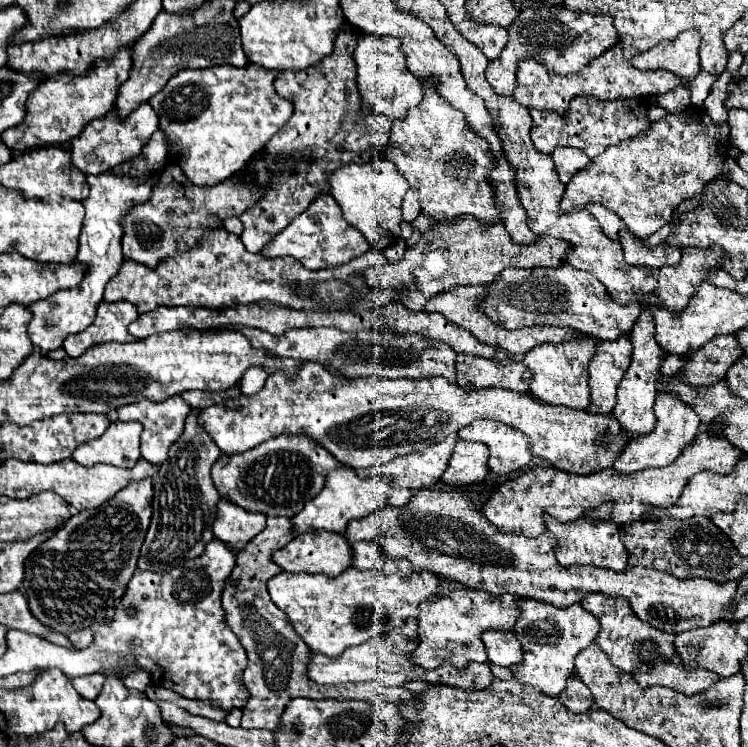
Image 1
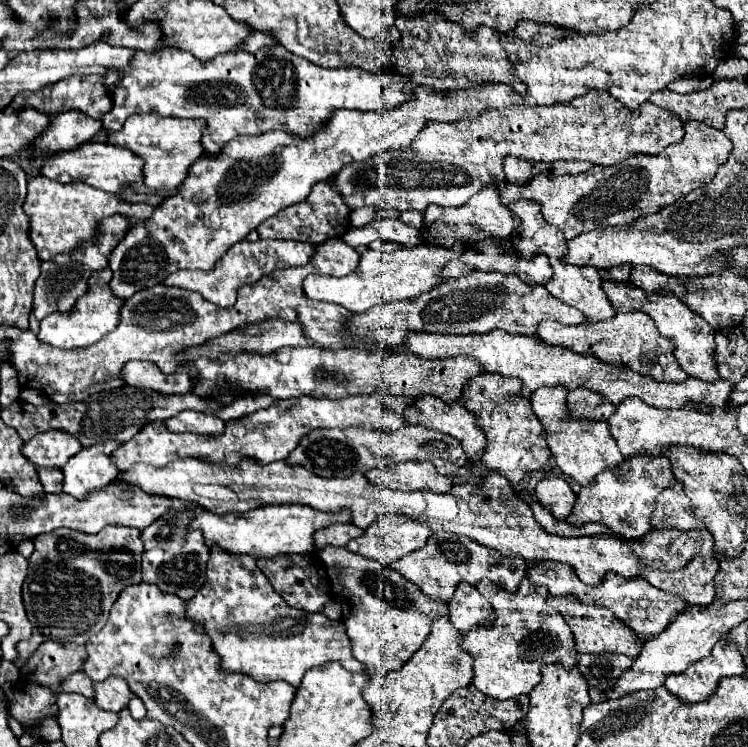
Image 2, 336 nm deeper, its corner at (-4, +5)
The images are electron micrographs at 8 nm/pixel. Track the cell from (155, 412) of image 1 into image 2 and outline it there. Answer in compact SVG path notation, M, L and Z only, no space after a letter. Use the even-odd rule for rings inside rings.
M182 411L174 419L166 419L168 431L178 433L198 433L198 435L218 435L224 431L224 421L216 415L206 415L200 411Z

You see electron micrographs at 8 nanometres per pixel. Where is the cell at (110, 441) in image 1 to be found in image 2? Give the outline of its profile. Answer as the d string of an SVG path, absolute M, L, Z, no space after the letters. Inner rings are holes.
M98 443L94 447L86 447L64 465L64 493L84 499L84 495L94 487L106 487L120 473L114 467L110 455L122 443Z

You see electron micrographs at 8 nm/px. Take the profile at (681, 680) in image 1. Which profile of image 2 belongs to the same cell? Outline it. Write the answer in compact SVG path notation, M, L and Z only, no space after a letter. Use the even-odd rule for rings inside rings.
M550 597L548 603L558 613L562 613L566 623L570 625L578 653L624 653L628 657L636 657L644 645L644 639L640 639L630 627L620 625L620 619L616 615L612 615L607 609L586 607L578 601L570 601L568 597Z

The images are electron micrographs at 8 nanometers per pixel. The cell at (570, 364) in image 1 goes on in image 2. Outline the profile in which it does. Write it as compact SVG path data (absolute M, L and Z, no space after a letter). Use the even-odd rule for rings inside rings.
M540 387L530 395L530 403L532 403L532 411L538 415L544 427L548 447L556 457L558 467L568 477L572 477L582 487L586 487L588 483L594 481L598 473L602 473L606 467L614 467L616 463L624 461L624 457L618 451L606 421L590 423L590 419L566 419L566 395L568 395L566 387Z

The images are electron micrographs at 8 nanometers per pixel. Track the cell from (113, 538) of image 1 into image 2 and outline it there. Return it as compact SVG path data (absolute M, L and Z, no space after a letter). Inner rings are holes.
M110 525L104 527L98 535L86 535L70 529L58 529L52 533L38 535L38 539L34 539L34 553L28 559L28 575L22 587L26 615L32 621L32 637L18 645L20 657L28 659L30 653L36 651L36 647L44 641L80 643L80 645L86 643L94 633L98 633L106 625L116 597L128 583L126 579L130 579L130 585L142 581L140 563L142 563L142 541L140 529L134 527Z

